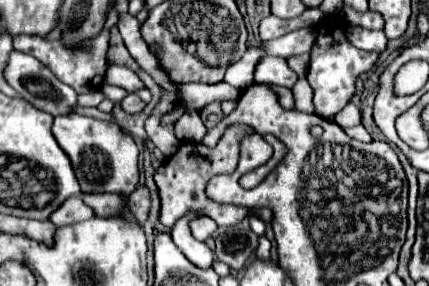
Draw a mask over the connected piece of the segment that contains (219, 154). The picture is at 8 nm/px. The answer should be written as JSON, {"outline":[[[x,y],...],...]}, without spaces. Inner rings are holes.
{"outline":[[[242,124],[231,125],[224,133],[218,144],[214,148],[206,148],[202,144],[194,142],[184,142],[180,144],[178,152],[170,156],[154,174],[154,182],[158,186],[160,194],[160,222],[170,228],[178,216],[198,210],[202,216],[210,216],[212,220],[218,222],[218,226],[232,226],[238,224],[242,218],[246,218],[246,208],[234,206],[234,204],[218,204],[206,196],[206,184],[212,176],[220,172],[234,172],[240,158],[240,141],[244,136],[250,134],[252,130]]]}

